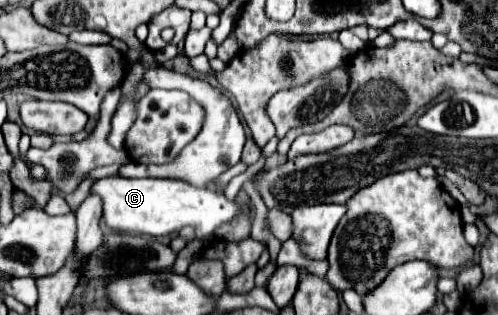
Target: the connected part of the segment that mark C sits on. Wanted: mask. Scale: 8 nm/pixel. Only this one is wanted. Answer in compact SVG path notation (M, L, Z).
M111 176L111 178L99 178L93 182L89 194L95 194L103 202L103 222L111 230L117 232L131 232L131 234L151 234L151 236L169 236L171 232L179 232L183 226L193 226L195 234L199 240L211 236L221 224L233 220L239 212L241 206L235 204L235 200L227 200L225 194L217 194L215 190L207 188L195 188L187 182L179 180L159 180L159 178L121 178L121 176Z

